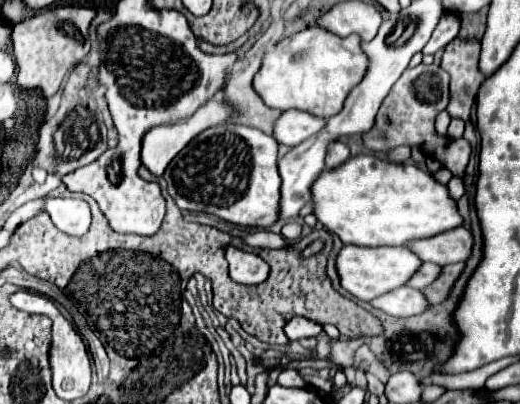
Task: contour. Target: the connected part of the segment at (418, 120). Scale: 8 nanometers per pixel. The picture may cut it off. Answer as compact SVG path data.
M425 66L407 68L403 76L391 88L387 100L383 102L377 122L369 134L363 136L363 142L369 150L387 152L393 146L419 146L426 156L431 156L449 169L455 176L465 176L465 169L471 155L470 144L462 137L451 140L435 134L433 122L439 112L443 112L449 104L449 74L441 66Z

